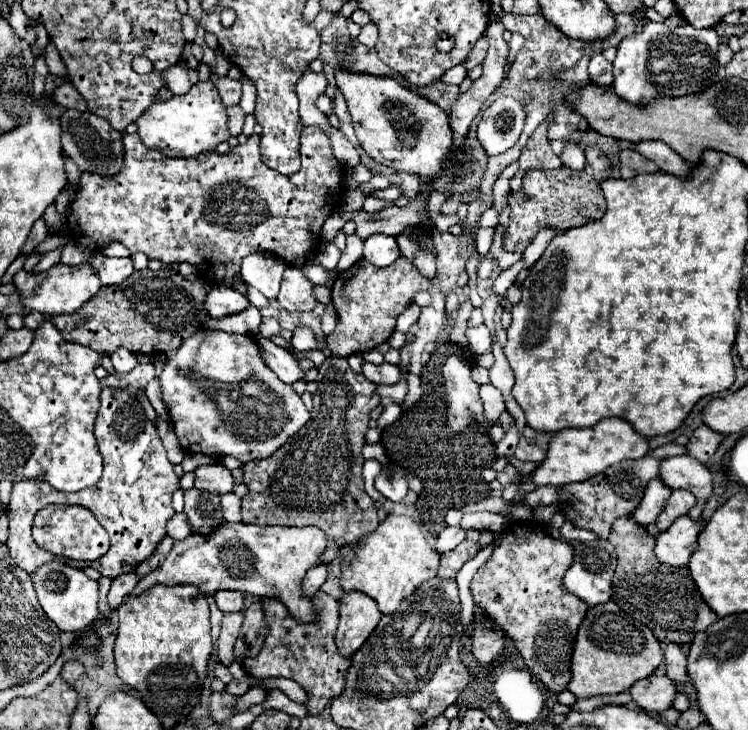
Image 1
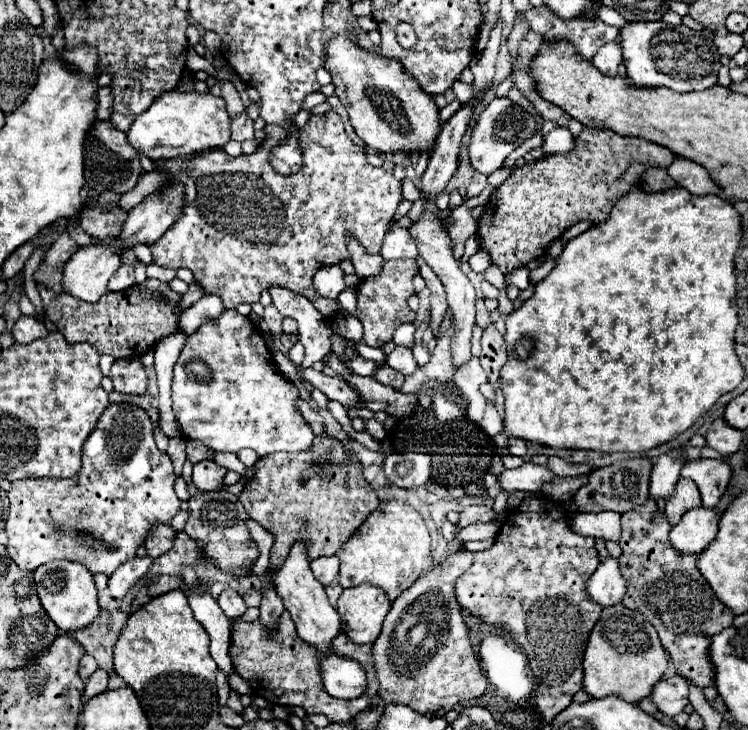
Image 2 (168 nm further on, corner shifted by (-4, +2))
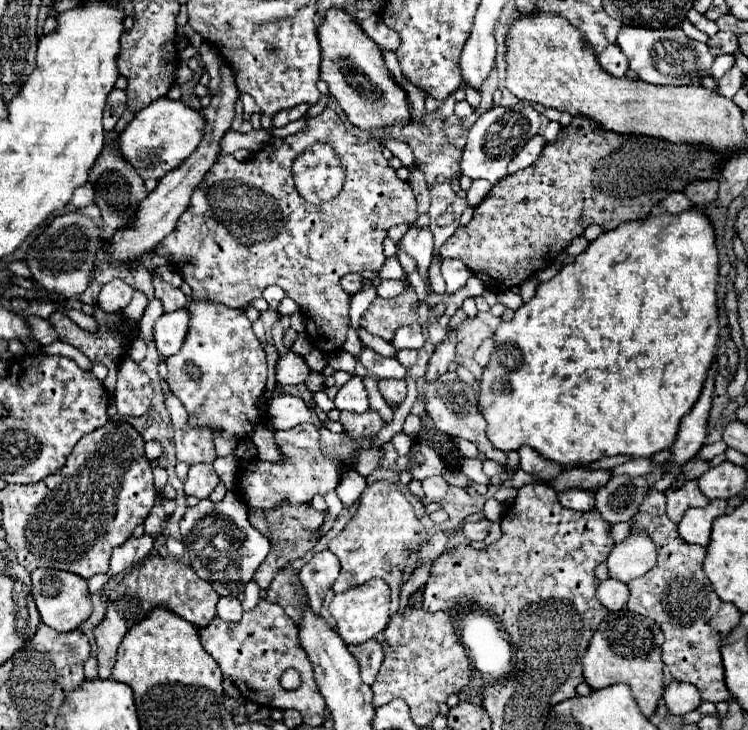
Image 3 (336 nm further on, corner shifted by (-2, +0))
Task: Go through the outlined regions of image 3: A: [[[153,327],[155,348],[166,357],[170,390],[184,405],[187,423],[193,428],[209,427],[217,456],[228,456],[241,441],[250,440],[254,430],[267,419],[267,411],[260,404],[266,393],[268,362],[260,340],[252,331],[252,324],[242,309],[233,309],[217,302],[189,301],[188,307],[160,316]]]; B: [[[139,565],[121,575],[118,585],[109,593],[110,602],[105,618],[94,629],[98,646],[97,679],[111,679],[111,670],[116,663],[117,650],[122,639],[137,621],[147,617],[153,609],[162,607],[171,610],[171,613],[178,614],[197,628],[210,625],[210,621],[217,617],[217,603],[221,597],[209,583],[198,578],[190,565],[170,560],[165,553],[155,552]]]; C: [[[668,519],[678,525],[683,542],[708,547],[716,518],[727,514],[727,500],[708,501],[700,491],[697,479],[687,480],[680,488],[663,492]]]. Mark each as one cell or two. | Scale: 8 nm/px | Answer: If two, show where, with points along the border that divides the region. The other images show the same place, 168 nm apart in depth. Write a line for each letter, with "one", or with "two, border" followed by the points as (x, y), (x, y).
A: two, border (187, 307), (189, 319), (185, 337), (177, 352), (166, 357)
B: one
C: two, border (709, 502), (701, 507), (690, 507), (676, 524)

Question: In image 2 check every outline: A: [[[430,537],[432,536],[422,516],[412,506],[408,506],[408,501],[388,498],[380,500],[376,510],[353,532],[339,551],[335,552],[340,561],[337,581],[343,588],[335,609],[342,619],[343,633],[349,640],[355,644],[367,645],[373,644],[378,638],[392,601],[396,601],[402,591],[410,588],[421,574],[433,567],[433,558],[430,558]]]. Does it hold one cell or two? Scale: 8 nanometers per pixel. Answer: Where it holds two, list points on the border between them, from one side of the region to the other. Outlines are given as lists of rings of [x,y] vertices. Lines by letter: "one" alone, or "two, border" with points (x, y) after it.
A: two, border (343, 589), (369, 582), (377, 585), (391, 601)

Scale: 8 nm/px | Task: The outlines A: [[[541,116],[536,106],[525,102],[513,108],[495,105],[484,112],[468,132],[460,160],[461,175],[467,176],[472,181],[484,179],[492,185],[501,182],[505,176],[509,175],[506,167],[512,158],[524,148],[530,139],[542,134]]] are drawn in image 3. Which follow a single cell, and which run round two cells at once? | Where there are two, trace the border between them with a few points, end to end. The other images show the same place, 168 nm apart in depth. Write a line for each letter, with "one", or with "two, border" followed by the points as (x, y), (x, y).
A: one

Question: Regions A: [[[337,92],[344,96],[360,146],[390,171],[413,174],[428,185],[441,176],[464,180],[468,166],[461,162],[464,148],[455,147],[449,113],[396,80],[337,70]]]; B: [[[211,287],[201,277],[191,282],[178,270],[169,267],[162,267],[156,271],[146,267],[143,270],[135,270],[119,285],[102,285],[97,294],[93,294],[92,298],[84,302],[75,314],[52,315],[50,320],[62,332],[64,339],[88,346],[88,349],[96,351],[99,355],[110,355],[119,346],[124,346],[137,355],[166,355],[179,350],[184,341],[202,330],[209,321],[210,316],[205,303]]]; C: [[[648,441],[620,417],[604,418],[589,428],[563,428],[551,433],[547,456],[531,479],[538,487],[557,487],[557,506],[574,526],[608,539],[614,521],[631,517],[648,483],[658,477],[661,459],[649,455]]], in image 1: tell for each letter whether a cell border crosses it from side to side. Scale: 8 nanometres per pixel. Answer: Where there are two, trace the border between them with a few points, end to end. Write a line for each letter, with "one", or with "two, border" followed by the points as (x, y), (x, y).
A: one
B: one
C: two, border (648, 455), (646, 454), (639, 458), (626, 458), (587, 479), (556, 486)

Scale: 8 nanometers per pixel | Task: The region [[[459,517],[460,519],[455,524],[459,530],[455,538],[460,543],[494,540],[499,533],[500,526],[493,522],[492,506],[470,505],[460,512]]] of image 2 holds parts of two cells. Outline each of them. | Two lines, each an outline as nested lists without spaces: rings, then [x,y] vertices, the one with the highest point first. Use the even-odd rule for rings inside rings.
[[[470,505],[460,512],[459,517],[460,519],[455,525],[460,531],[466,526],[470,526],[470,524],[493,521],[494,512],[492,511],[492,506],[489,505]]]
[[[490,521],[486,523],[474,523],[470,526],[466,526],[463,530],[460,530],[455,535],[455,538],[460,543],[466,543],[474,540],[494,540],[497,533],[499,533],[499,525]]]

